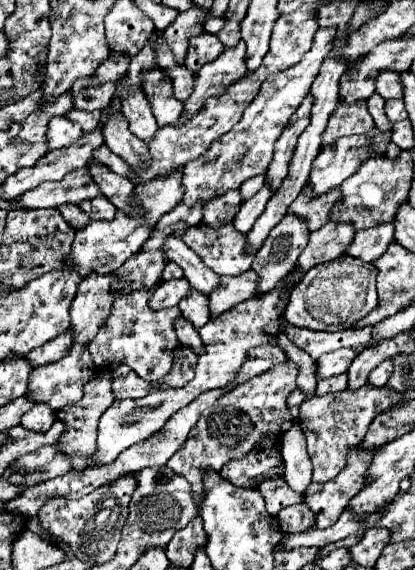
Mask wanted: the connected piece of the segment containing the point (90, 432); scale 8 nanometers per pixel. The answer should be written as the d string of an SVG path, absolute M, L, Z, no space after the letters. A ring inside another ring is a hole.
M104 370L96 376L92 376L86 384L84 384L84 396L80 402L76 404L66 404L64 408L60 408L56 412L56 420L60 420L64 424L64 432L58 440L58 448L62 454L72 458L72 470L74 472L84 472L86 468L90 468L94 464L94 452L96 452L96 432L98 432L98 420L104 414L106 408L112 406L114 402L114 394L112 394L112 372Z

